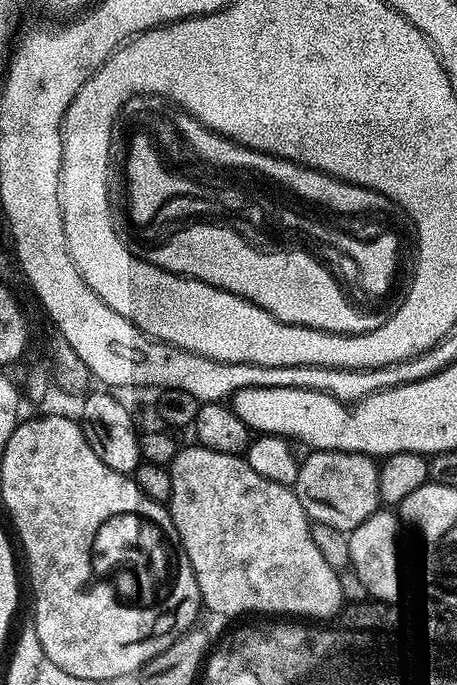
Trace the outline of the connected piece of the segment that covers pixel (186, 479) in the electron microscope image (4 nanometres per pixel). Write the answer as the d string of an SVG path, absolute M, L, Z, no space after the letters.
M199 446L191 447L181 447L172 460L170 465L172 499L168 501L166 507L178 530L178 538L180 545L184 547L186 558L190 558L192 573L196 575L196 592L204 599L205 606L220 616L240 616L243 612L289 612L292 616L332 616L336 611L337 615L345 603L344 588L340 585L340 580L336 577L331 562L324 557L323 550L316 545L316 540L312 537L311 530L308 529L310 527L308 515L302 510L295 491L289 485L270 482L266 478L262 478L262 474L254 474L254 470L248 465L244 456L218 454L218 450Z

